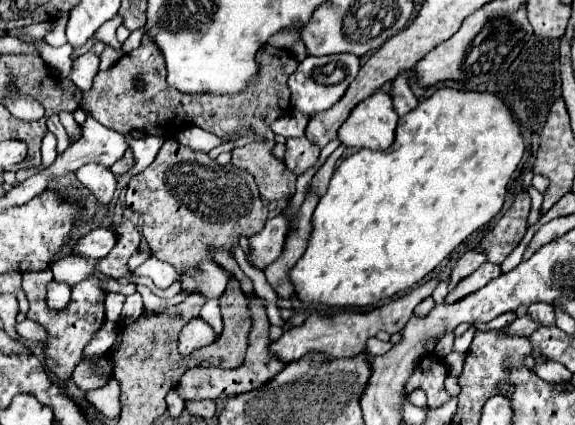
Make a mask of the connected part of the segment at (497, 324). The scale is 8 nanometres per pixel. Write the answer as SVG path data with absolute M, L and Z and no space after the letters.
M508 312L505 314L502 314L501 316L493 319L492 321L488 323L479 323L479 324L473 324L473 326L481 331L489 331L493 329L500 329L501 327L505 327L512 323L516 319L516 315L514 312Z

